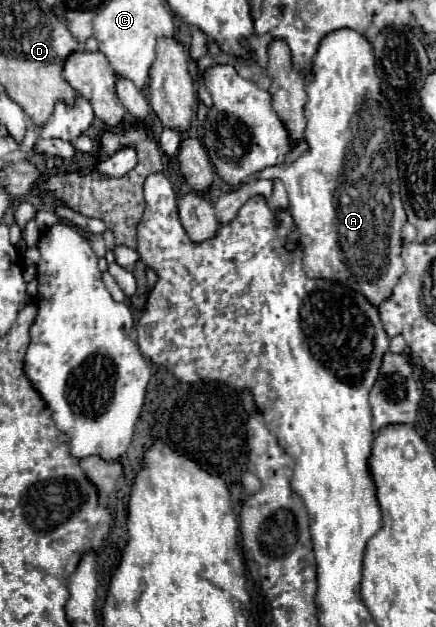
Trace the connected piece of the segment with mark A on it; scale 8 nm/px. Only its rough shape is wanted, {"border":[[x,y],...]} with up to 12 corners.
{"border":[[332,31],[268,167],[304,273],[378,307],[406,213],[372,45]]}

